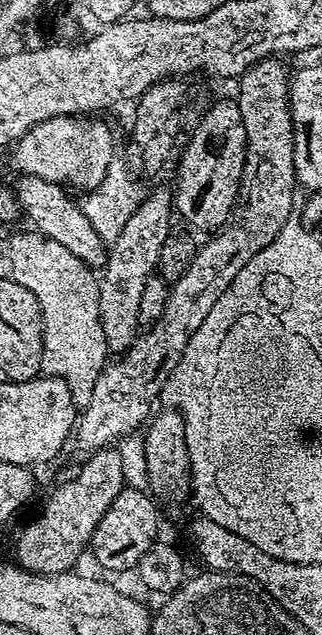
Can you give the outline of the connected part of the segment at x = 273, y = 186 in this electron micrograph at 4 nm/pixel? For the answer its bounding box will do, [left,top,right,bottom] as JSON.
[74,57,298,452]

